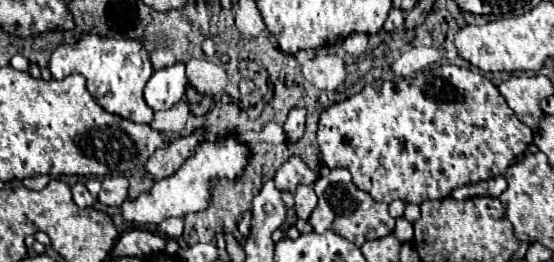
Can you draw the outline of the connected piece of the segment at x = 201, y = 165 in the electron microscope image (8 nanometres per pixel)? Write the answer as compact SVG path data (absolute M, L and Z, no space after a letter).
M227 136L225 142L203 142L197 152L185 160L185 164L169 178L157 180L151 190L139 194L137 198L127 198L121 204L121 216L127 222L137 224L161 224L169 216L185 216L189 212L199 212L207 208L209 202L209 180L211 178L237 178L247 164L249 148Z

